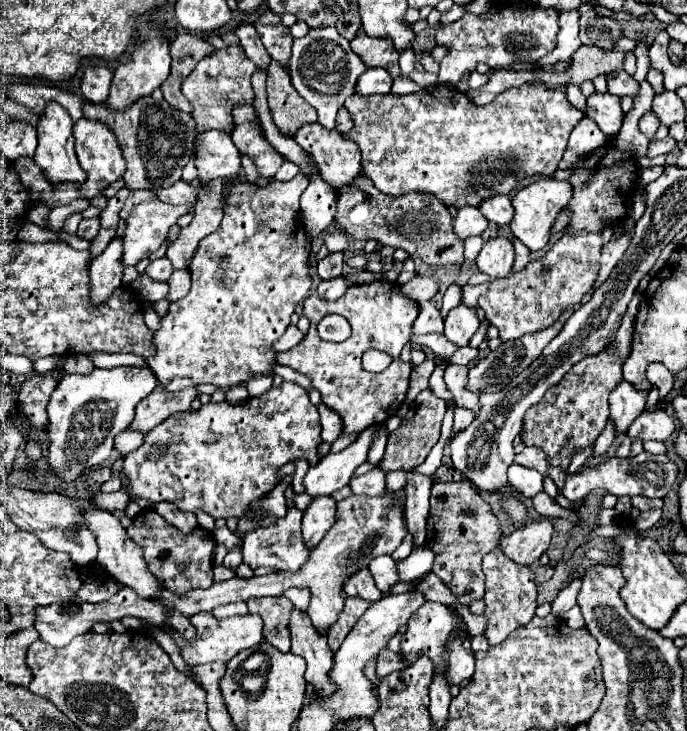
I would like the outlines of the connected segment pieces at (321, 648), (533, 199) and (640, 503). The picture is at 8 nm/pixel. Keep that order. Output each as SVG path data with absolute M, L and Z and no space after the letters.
M293 608L291 620L289 620L289 632L291 632L291 652L297 656L303 656L307 662L305 680L315 686L315 692L329 696L335 686L329 682L327 674L333 666L333 652L327 646L327 636L317 632L307 616L305 610Z
M541 178L541 180L535 180L533 184L521 188L515 196L513 196L513 208L515 208L515 214L513 214L513 220L511 220L511 230L513 234L529 248L529 250L541 250L547 246L549 242L549 232L551 232L551 226L559 214L559 210L569 202L569 196L571 196L571 188L567 182L559 182L559 180L553 180L553 178Z
M634 496L631 498L631 503L633 508L637 510L649 510L649 508L657 508L663 504L661 498L647 498L645 496Z

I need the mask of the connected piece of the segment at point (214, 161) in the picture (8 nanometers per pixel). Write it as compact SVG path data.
M205 132L197 148L197 172L201 184L241 172L241 152L225 132Z

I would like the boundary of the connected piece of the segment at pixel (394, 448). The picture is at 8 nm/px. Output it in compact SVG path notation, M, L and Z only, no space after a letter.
M429 388L419 392L419 396L411 404L411 412L407 412L407 416L401 420L401 428L389 434L387 450L381 460L381 468L391 472L391 470L413 470L415 466L419 466L427 458L435 442L439 440L443 416L445 416L445 400L435 396Z

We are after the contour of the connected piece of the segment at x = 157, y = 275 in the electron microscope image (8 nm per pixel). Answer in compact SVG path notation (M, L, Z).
M169 258L153 260L153 262L147 266L147 270L145 270L145 274L147 274L151 280L155 280L155 282L167 282L169 276L171 276L171 272L173 272L173 266L171 266Z

